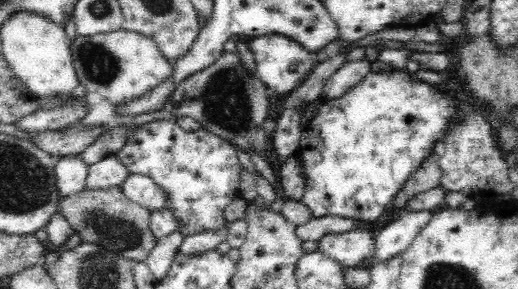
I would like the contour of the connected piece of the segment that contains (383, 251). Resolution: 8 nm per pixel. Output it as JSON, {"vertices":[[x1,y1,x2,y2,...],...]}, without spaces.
{"vertices":[[419,210,403,212,402,215,380,229,375,234,375,253,371,265,384,262,400,252,404,252,408,245,422,232,431,221,434,210]]}

